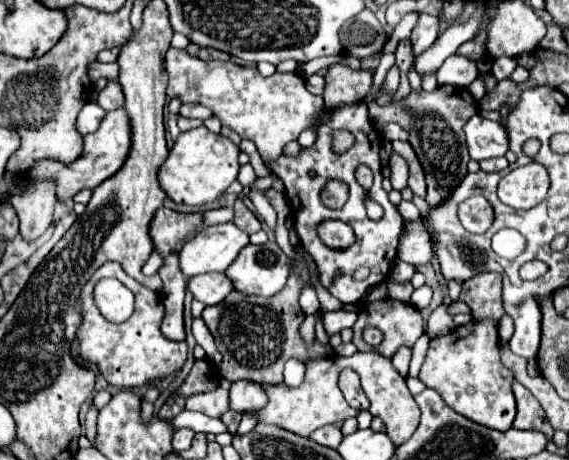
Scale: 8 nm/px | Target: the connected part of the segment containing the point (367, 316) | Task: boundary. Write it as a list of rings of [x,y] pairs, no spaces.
[[[391,298],[377,300],[377,302],[371,302],[371,304],[367,304],[367,306],[363,306],[363,308],[359,310],[359,318],[357,318],[355,326],[353,326],[353,344],[355,344],[357,350],[361,350],[361,352],[373,350],[373,348],[371,348],[369,344],[365,344],[363,338],[361,338],[363,328],[369,326],[369,324],[371,324],[371,326],[377,326],[377,328],[385,334],[383,342],[375,348],[375,350],[377,350],[381,356],[385,356],[385,358],[393,358],[393,354],[395,354],[401,346],[411,348],[411,346],[417,342],[417,338],[425,332],[425,330],[423,330],[423,318],[421,318],[421,314],[419,314],[419,310],[417,310],[415,306],[405,304],[405,302],[397,302],[397,300],[391,300]]]

